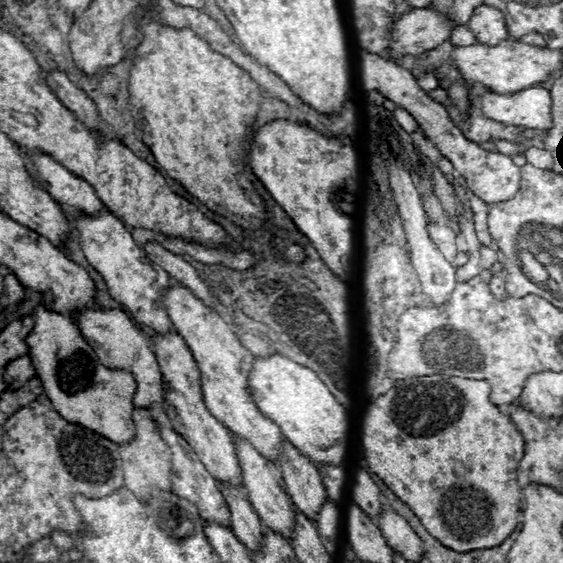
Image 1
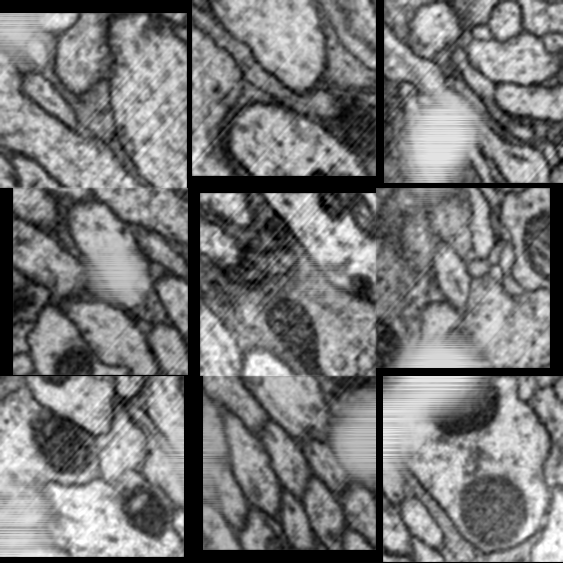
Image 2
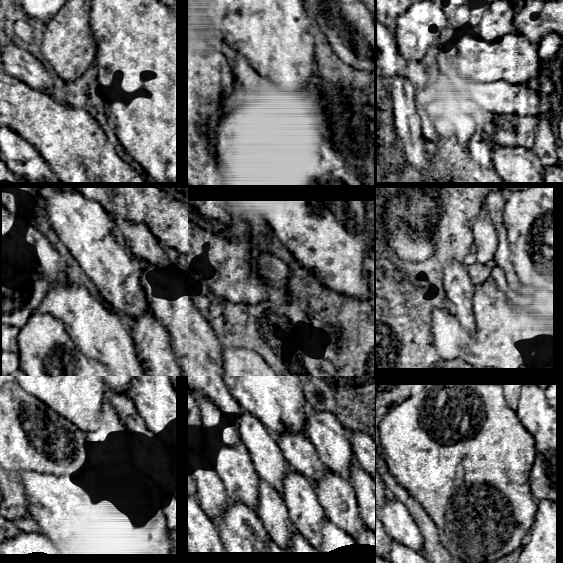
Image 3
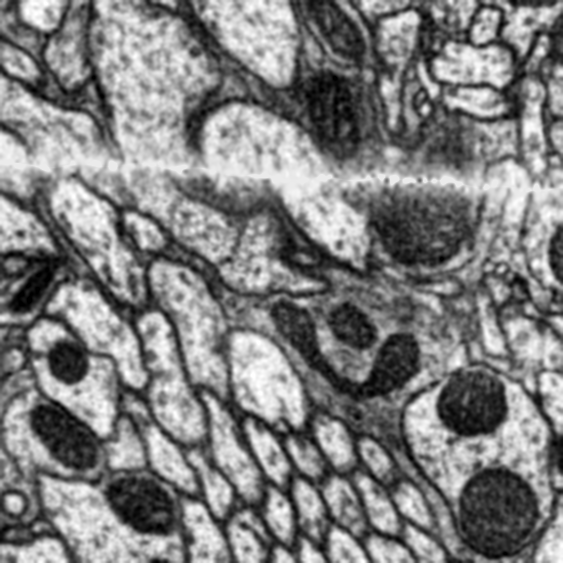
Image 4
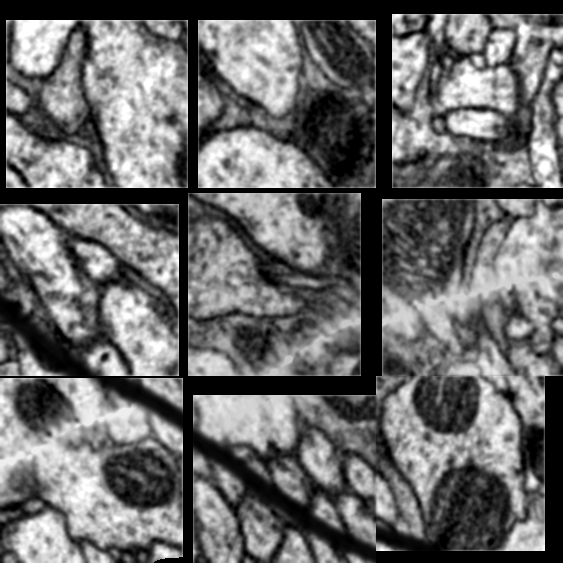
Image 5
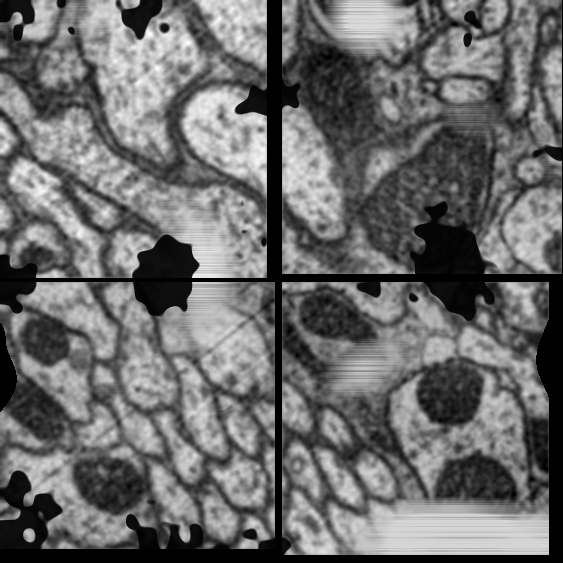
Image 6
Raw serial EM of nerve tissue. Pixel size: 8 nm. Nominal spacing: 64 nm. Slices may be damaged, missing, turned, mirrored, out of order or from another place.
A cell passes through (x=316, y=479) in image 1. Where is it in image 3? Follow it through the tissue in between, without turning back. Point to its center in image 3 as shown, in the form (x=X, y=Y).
(x=266, y=455)

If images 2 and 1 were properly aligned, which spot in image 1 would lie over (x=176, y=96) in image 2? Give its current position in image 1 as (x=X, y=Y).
(x=194, y=84)

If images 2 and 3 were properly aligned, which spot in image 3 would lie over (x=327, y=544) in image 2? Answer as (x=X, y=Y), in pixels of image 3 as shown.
(x=311, y=546)

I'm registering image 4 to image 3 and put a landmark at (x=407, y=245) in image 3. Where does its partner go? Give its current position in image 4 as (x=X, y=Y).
(x=429, y=253)

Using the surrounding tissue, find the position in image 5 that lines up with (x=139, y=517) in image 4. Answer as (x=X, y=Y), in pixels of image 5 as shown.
(x=145, y=495)

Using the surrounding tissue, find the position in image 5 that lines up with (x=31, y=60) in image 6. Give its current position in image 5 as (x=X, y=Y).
(x=32, y=101)

